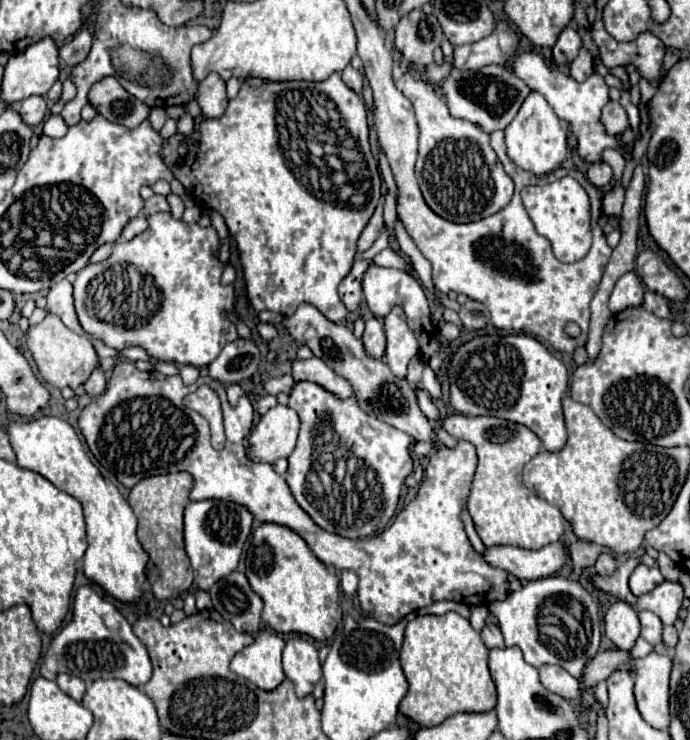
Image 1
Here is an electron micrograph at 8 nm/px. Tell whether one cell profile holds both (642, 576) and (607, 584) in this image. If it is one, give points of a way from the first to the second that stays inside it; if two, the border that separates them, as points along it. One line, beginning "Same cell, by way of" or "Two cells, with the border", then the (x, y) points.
Two cells, with the border (638, 598), (632, 594), (629, 587), (629, 579), (635, 567), (640, 564)

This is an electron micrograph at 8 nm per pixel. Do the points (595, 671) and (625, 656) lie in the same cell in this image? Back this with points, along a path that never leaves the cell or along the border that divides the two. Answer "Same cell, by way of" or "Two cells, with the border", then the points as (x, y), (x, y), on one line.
Same cell, by way of (609, 662)

